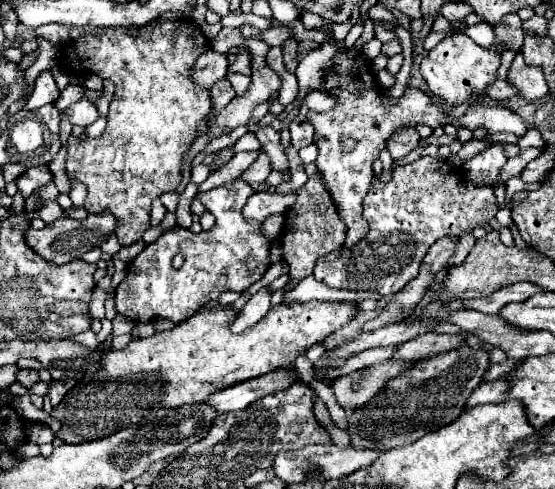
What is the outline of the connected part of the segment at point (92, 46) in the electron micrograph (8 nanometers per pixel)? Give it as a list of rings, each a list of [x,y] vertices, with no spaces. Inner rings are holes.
[[[168,20],[138,28],[136,36],[132,36],[128,28],[106,28],[94,34],[80,34],[74,42],[70,42],[70,48],[60,50],[62,70],[74,74],[88,70],[90,74],[98,74],[104,80],[112,80],[116,86],[106,130],[94,140],[76,140],[70,136],[66,170],[72,180],[80,180],[88,188],[84,204],[88,212],[110,210],[120,220],[116,236],[122,246],[138,242],[150,228],[152,200],[164,192],[174,192],[180,184],[182,156],[196,138],[196,126],[212,110],[208,90],[194,86],[190,80],[190,68],[194,66],[196,58],[208,50],[208,46],[208,38],[200,32],[198,24],[190,20]]]

